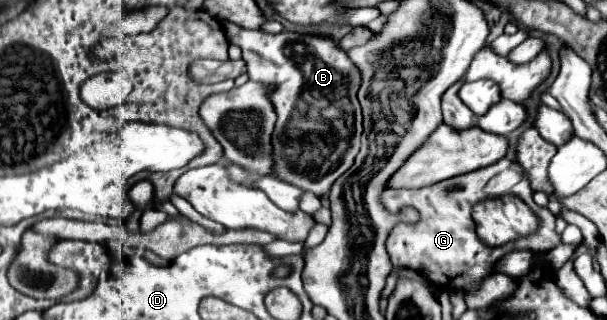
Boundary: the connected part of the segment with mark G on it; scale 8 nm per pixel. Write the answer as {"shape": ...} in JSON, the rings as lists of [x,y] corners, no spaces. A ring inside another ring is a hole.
{"shape":[[[483,167],[465,175],[457,175],[451,179],[445,179],[441,183],[421,187],[421,189],[387,189],[381,193],[381,203],[389,213],[397,213],[403,205],[411,205],[419,211],[421,219],[415,225],[409,223],[397,223],[387,241],[387,251],[391,255],[391,261],[395,267],[407,267],[423,273],[431,283],[435,283],[435,271],[447,277],[447,287],[453,291],[471,291],[483,277],[491,273],[491,265],[503,257],[505,253],[513,249],[529,249],[537,255],[551,251],[561,243],[561,237],[555,233],[555,217],[545,209],[537,207],[533,203],[533,191],[529,187],[527,179],[521,179],[517,185],[511,187],[507,194],[516,195],[531,207],[531,211],[537,215],[539,225],[537,231],[531,235],[519,237],[511,243],[499,245],[499,247],[489,247],[483,243],[475,231],[475,221],[471,219],[471,209],[477,201],[485,199],[487,195],[483,193],[485,183],[491,177],[491,169]]]}

